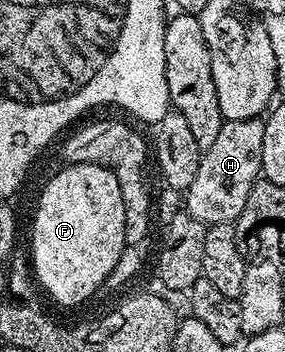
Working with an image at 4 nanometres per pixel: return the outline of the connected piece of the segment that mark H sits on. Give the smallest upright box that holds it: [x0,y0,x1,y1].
[183,119,263,226]

